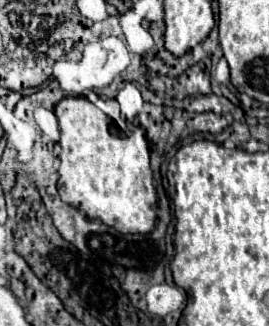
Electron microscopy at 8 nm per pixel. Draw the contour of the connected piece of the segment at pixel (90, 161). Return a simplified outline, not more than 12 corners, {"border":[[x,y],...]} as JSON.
{"border":[[64,97],[64,203],[150,233],[156,189],[142,127]]}

